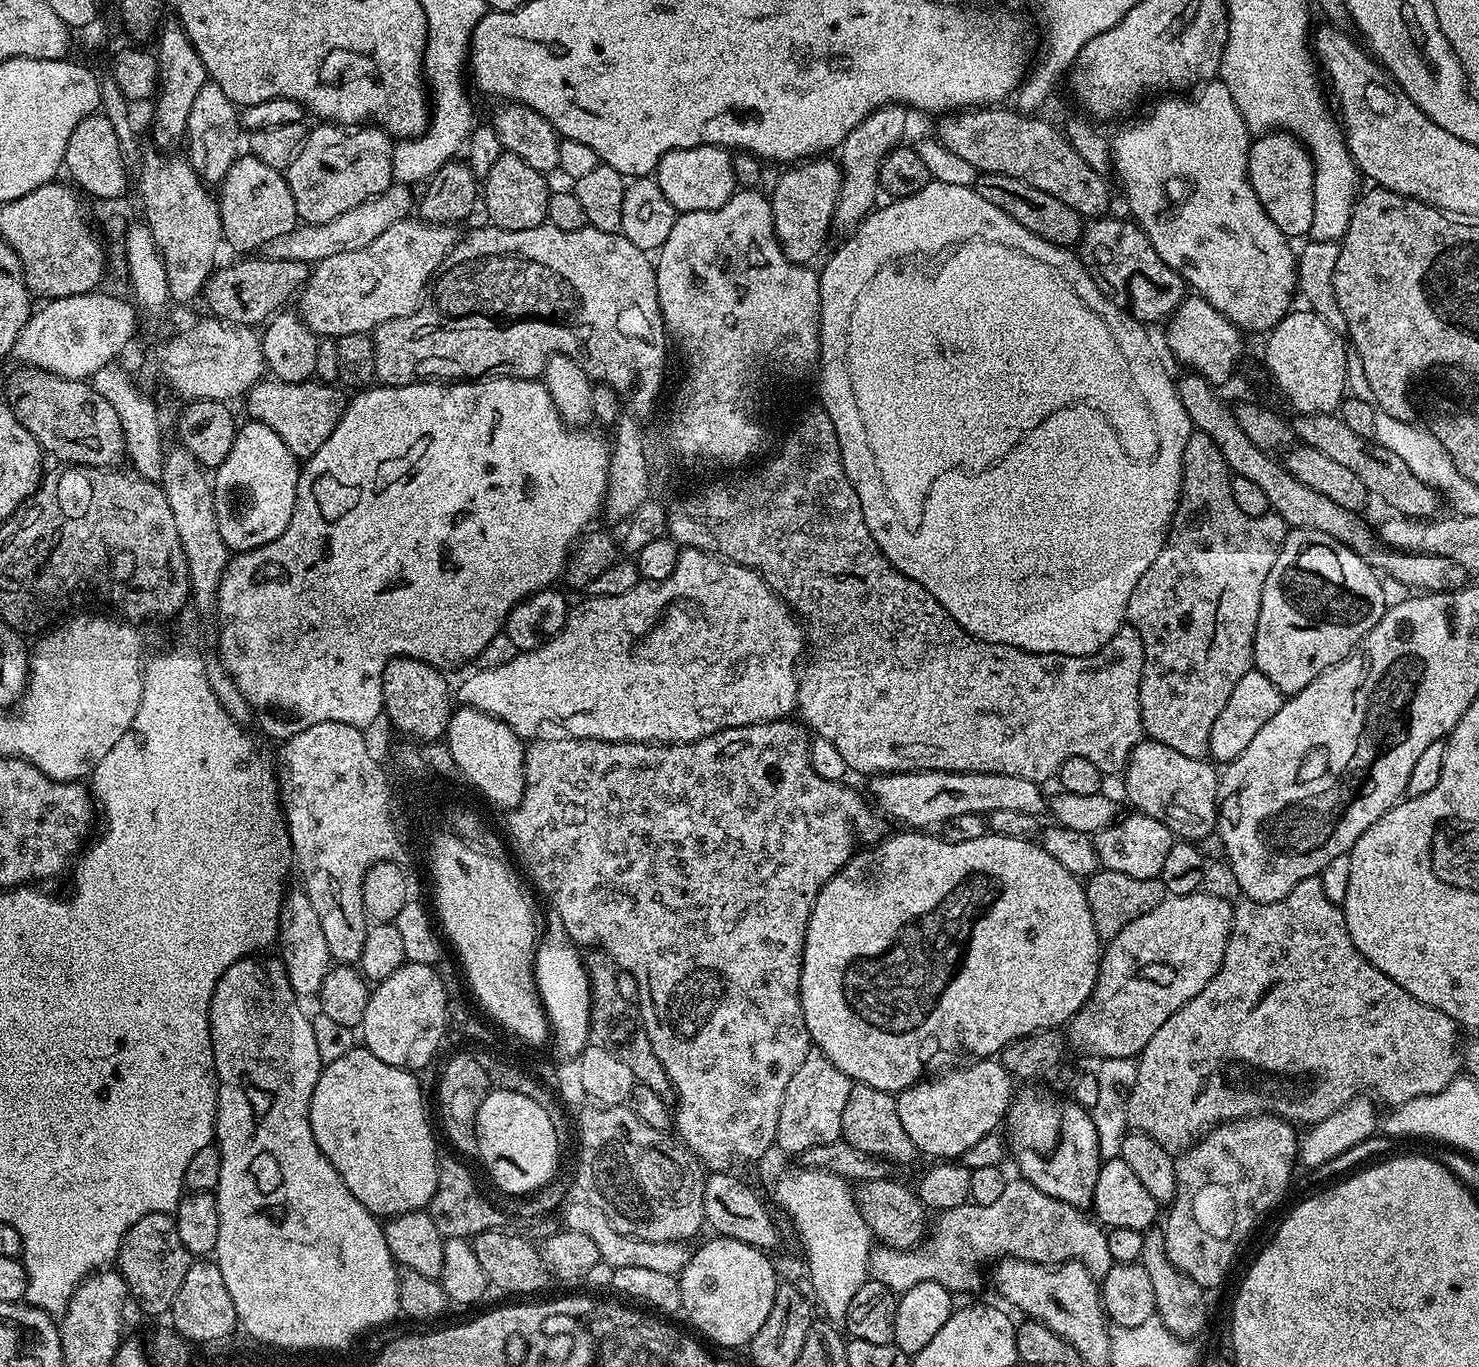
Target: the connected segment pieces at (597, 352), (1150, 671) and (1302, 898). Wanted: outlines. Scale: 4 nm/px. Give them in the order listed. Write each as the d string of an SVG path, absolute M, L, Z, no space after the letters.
M547 222L530 230L502 230L495 226L487 227L474 229L465 240L464 237L457 239L452 253L448 255L448 259L431 281L426 299L415 312L379 324L371 333L376 380L386 388L421 382L467 382L487 376L512 376L516 380L534 380L543 373L546 362L551 356L569 356L582 366L582 370L586 370L586 374L594 382L608 385L617 394L625 394L624 392L632 388L630 408L633 413L650 411L652 403L660 396L660 387L664 384L664 367L668 364L668 348L670 349L670 340L664 331L662 310L658 306L653 257L638 246L634 246L634 242L630 242L620 232L603 232L591 226L569 232L558 230L558 226Z
M1193 431L1184 450L1184 477L1180 483L1180 501L1176 507L1176 513L1172 524L1168 527L1168 537L1150 570L1142 574L1134 594L1130 594L1128 603L1127 623L1137 628L1142 638L1144 647L1144 669L1142 670L1142 682L1140 683L1140 709L1142 710L1142 722L1145 733L1151 739L1162 742L1162 746L1170 746L1170 750L1178 750L1178 754L1186 754L1186 758L1202 760L1208 756L1208 743L1210 742L1210 730L1214 730L1214 718L1222 714L1222 706L1230 702L1230 694L1234 694L1234 686L1242 678L1242 674L1253 671L1254 661L1254 634L1258 626L1258 610L1262 606L1262 586L1266 586L1266 577L1270 570L1274 570L1274 562L1278 558L1280 548L1288 537L1289 527L1284 519L1273 511L1268 511L1264 516L1251 516L1242 514L1234 502L1232 493L1233 473L1229 472L1228 464L1222 458L1222 450L1214 444L1214 438L1210 438L1204 432Z
M1311 876L1298 882L1298 886L1294 886L1294 890L1290 890L1290 894L1281 900L1258 902L1244 898L1233 907L1230 938L1226 942L1226 954L1222 958L1218 974L1210 978L1202 994L1190 998L1186 1006L1182 1006L1177 1012L1170 1014L1166 1022L1162 1022L1161 1028L1154 1034L1154 1038L1150 1038L1150 1042L1146 1042L1143 1052L1136 1060L1138 1078L1134 1078L1134 1090L1130 1090L1128 1122L1135 1131L1150 1134L1150 1138L1154 1138L1154 1142L1162 1145L1167 1152L1179 1154L1184 1149L1191 1148L1204 1133L1217 1124L1243 1120L1246 1116L1271 1114L1281 1116L1296 1126L1311 1126L1322 1118L1330 1118L1334 1110L1342 1110L1342 1106L1346 1106L1346 1102L1356 1096L1372 1094L1375 1088L1388 1106L1405 1104L1419 1096L1438 1094L1454 1077L1461 1075L1462 1039L1460 1040L1459 1034L1461 1035L1455 1020L1442 1014L1442 1010L1434 1010L1434 1006L1418 1002L1418 998L1406 994L1406 990L1402 990L1398 982L1386 978L1382 970L1362 958L1354 942L1350 942L1343 907L1326 898L1326 890L1322 890L1319 876Z

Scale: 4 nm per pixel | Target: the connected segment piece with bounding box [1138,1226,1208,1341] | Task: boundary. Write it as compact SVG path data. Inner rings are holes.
M1153 1226L1144 1232L1142 1242L1142 1254L1139 1258L1141 1264L1150 1274L1150 1282L1154 1286L1154 1298L1156 1299L1156 1316L1158 1316L1170 1330L1170 1334L1179 1336L1184 1341L1191 1341L1192 1336L1196 1336L1204 1328L1204 1323L1208 1320L1208 1300L1206 1289L1194 1278L1190 1278L1166 1254L1166 1238L1163 1227Z

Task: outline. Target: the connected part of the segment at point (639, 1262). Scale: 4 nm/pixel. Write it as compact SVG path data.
M579 1199L574 1201L572 1205L569 1203L563 1209L563 1212L565 1211L564 1220L568 1223L565 1224L567 1231L590 1234L590 1238L598 1246L601 1261L605 1265L608 1263L609 1269L621 1268L622 1266L639 1266L645 1270L659 1270L662 1274L670 1274L671 1276L676 1276L684 1271L690 1255L690 1248L688 1248L687 1243L646 1242L642 1238L622 1234L612 1225L610 1218L606 1218L606 1214L602 1214L602 1210L598 1210L598 1206L588 1203L587 1199Z

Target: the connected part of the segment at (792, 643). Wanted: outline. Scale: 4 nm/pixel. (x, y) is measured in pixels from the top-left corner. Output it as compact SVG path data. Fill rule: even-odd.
M681 547L678 566L674 566L674 574L670 574L670 578L666 578L657 584L651 582L638 583L634 586L634 590L626 590L626 594L618 594L617 596L588 596L587 598L584 598L584 601L582 601L581 604L573 603L571 607L569 607L568 617L562 626L562 630L553 638L553 640L548 640L541 648L535 648L529 652L517 652L514 659L510 662L506 662L506 666L498 666L497 668L477 667L475 669L476 672L470 673L469 676L461 682L460 689L455 689L454 696L463 707L477 708L480 712L485 712L494 718L498 718L502 722L506 722L506 726L510 726L514 729L516 735L524 742L531 742L533 740L609 740L615 744L622 744L625 742L634 744L693 744L695 740L713 736L714 733L721 732L727 728L741 728L747 724L764 724L767 720L783 720L791 717L793 713L797 711L796 685L798 683L798 665L801 663L805 652L805 625L801 623L796 613L772 591L772 587L766 583L764 577L761 576L759 572L755 572L754 569L747 568L741 564L735 564L733 560L725 560L723 556L718 556L714 552L703 552L697 548Z

